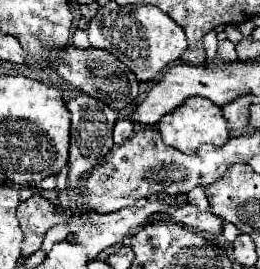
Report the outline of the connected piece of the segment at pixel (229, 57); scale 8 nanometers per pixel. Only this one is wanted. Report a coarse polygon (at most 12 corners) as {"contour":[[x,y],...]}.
{"contour":[[218,41],[218,59],[222,63],[236,63],[238,55],[234,43]]}

